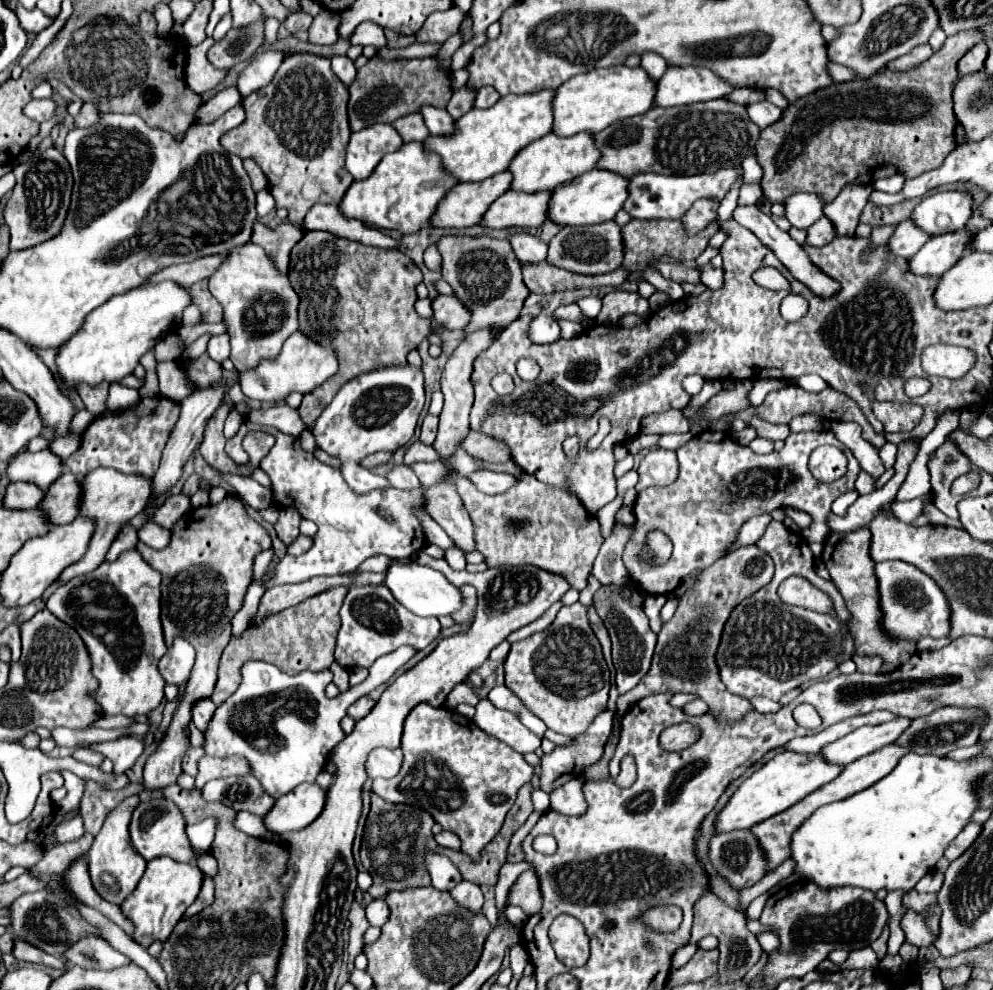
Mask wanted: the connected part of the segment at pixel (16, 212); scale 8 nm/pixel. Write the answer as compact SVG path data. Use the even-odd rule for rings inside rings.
M54 146L28 162L14 164L12 172L16 176L16 186L4 206L4 220L12 234L10 250L26 250L60 232L70 206L72 172L64 154Z

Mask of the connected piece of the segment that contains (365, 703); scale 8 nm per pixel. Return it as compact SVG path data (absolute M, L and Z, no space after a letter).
M364 696L364 698L360 698L360 700L356 700L350 708L348 708L348 716L352 716L354 720L360 720L360 718L364 718L372 708L374 708L374 700L370 698L370 696Z

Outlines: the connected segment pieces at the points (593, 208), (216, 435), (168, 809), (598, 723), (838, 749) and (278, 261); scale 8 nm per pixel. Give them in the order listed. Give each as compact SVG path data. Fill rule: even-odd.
M590 170L584 176L568 184L560 184L552 192L548 218L562 224L562 226L586 226L586 224L600 224L606 220L614 220L616 212L622 210L624 200L628 198L628 178L620 176L610 170Z
M222 404L216 410L216 414L210 418L210 422L208 422L206 430L204 430L204 440L202 440L198 450L200 450L202 458L206 460L206 464L212 466L214 470L218 470L222 474L238 474L238 476L244 476L244 478L252 478L254 468L258 468L256 462L250 460L248 464L240 466L234 460L230 460L226 456L226 452L224 452L224 440L226 438L224 438L222 430L224 430L224 420L226 420L228 412L230 410L228 410L226 404Z
M150 798L140 802L132 816L130 838L144 860L154 860L156 856L170 856L176 862L192 862L192 846L186 836L184 814L180 812L180 808L176 808L174 802L166 798Z
M604 710L602 714L598 714L594 718L594 722L590 724L590 728L580 734L578 738L574 738L570 744L566 746L556 746L554 752L550 754L544 754L542 756L542 762L540 762L540 788L550 794L554 792L556 788L564 786L566 782L570 782L572 778L578 778L584 768L600 762L600 758L604 756L604 746L606 746L606 740L610 736L610 730L612 730L612 718L614 718L614 712L612 710Z
M898 716L890 722L876 726L862 726L850 732L848 736L822 748L822 756L832 764L850 764L870 752L876 752L900 738L912 720Z
M256 222L252 242L262 246L266 250L268 258L278 266L278 270L282 274L286 274L290 250L294 248L294 244L300 242L302 236L304 236L304 230L290 222L282 222L276 228L268 228L268 226L262 226L260 222Z

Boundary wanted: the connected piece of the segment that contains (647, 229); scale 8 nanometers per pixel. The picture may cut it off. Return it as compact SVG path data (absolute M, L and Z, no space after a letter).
M632 220L624 226L624 268L628 268L630 272L638 272L644 270L648 262L660 256L672 256L676 260L696 259L698 252L708 246L708 240L716 234L716 230L719 230L719 226L714 221L700 234L686 236L680 220Z

